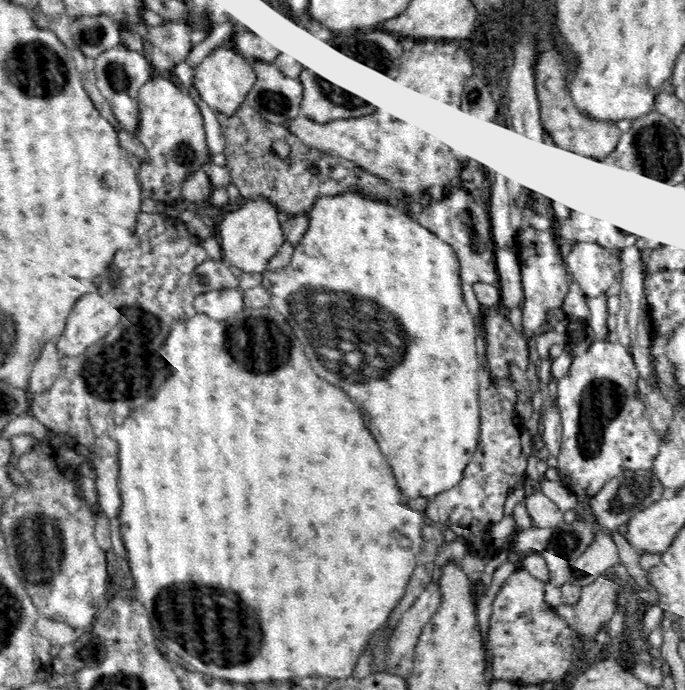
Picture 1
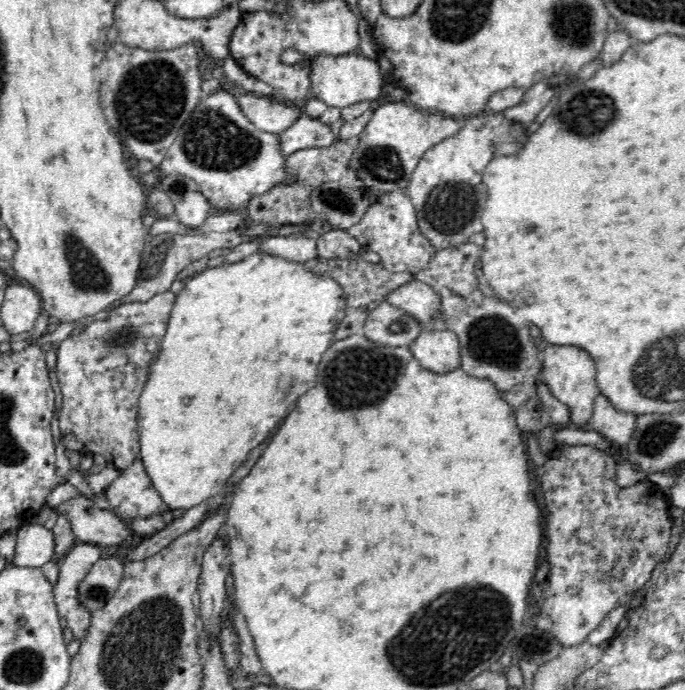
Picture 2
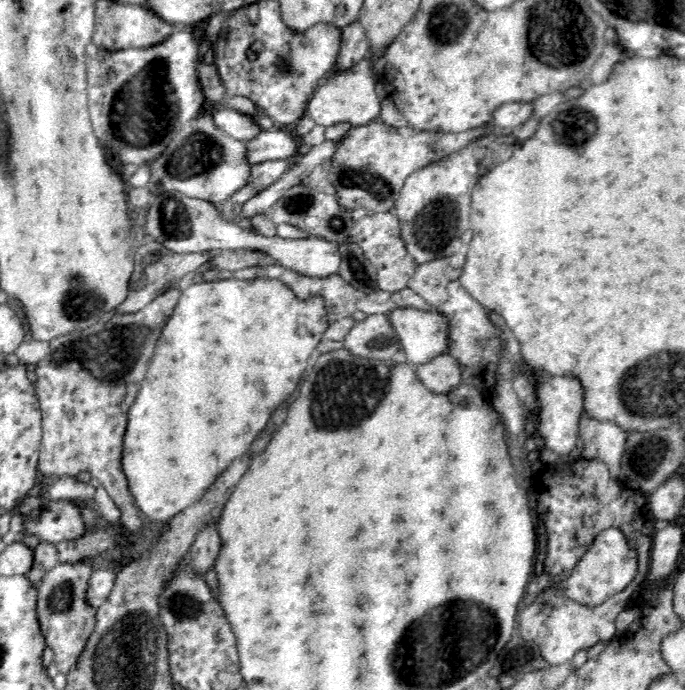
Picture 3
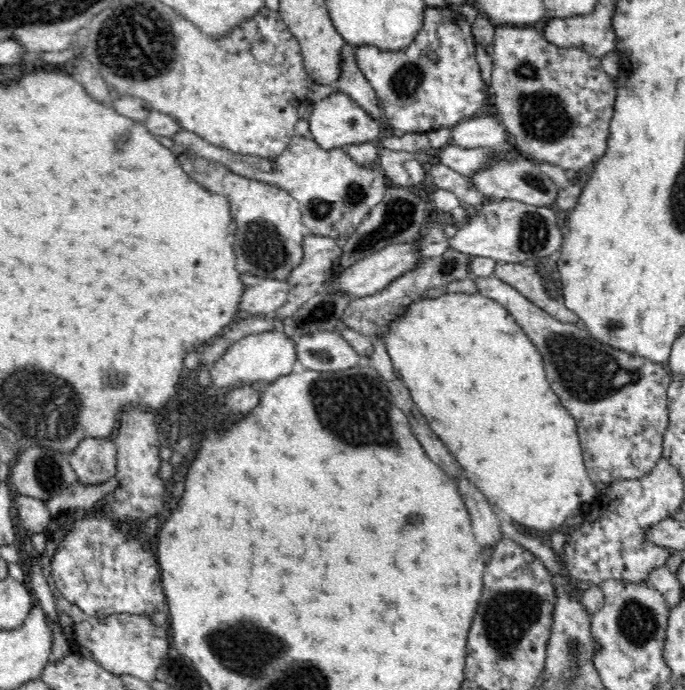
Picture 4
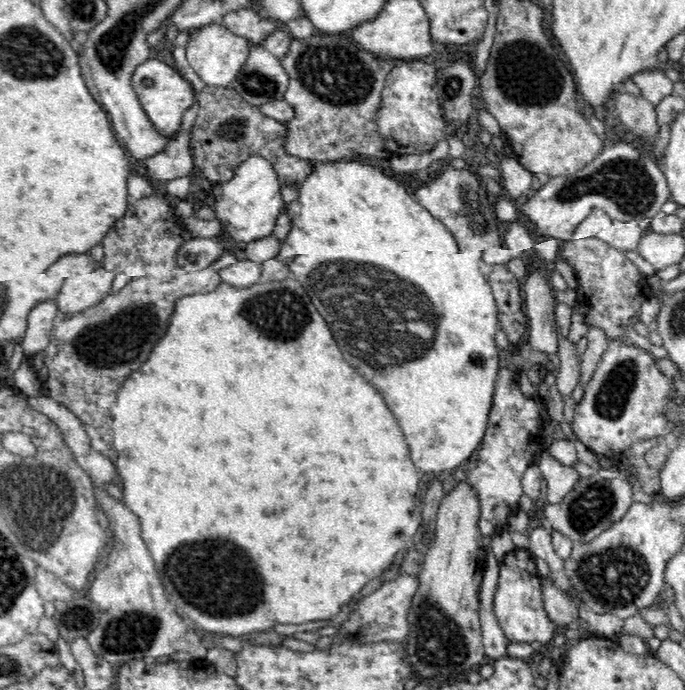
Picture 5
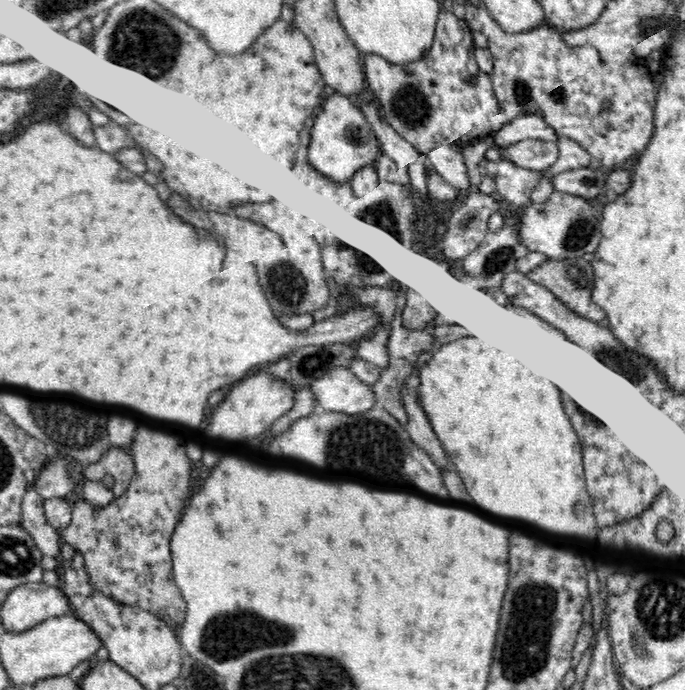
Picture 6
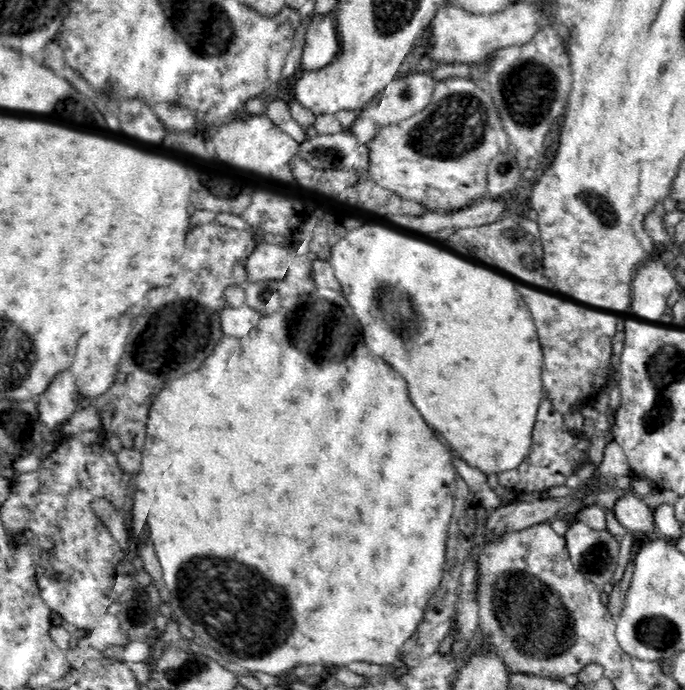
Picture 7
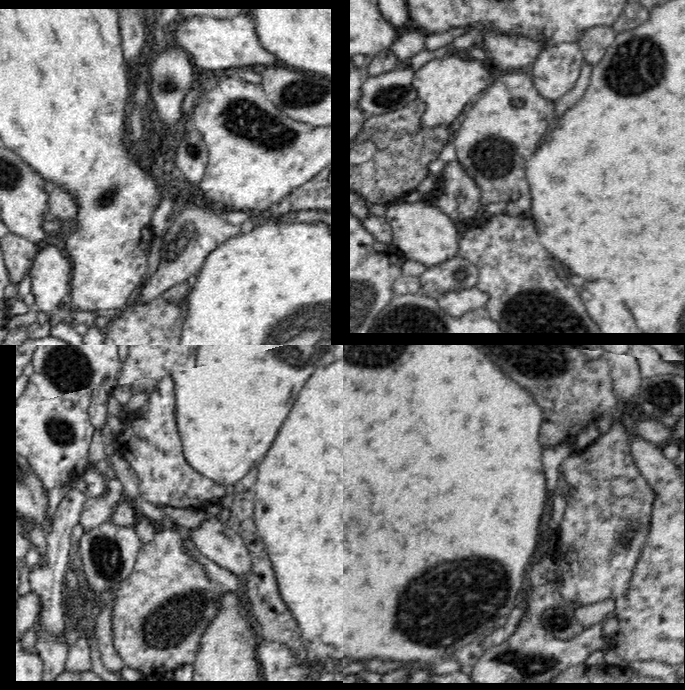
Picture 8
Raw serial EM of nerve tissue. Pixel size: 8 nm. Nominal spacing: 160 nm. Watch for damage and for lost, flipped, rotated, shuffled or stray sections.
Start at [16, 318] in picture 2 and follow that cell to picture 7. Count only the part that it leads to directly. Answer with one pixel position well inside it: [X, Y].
[651, 287]

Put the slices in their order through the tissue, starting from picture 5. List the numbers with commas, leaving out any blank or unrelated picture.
5, 1, 8, 7, 2, 3, 4, 6

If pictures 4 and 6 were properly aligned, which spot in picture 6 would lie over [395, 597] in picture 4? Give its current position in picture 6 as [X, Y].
[403, 592]

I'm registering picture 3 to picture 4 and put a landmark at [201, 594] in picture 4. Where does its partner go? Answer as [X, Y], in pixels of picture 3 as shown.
[483, 594]

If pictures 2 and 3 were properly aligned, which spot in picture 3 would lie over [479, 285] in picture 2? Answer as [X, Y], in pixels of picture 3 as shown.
[479, 285]

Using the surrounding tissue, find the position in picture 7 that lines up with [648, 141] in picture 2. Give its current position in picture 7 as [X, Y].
[35, 135]

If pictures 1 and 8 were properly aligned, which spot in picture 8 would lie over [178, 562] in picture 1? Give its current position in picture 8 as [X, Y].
[491, 526]

